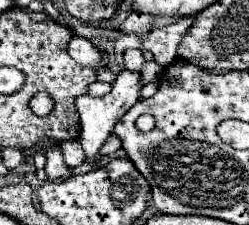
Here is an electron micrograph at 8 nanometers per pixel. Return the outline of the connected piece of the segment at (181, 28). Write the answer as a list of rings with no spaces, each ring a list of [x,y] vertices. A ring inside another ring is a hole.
[[[183,18],[177,20],[175,24],[169,24],[165,28],[155,28],[141,38],[143,50],[149,50],[155,56],[155,62],[161,64],[163,68],[169,66],[175,58],[177,58],[177,44],[181,42],[183,34],[189,30],[189,26],[193,24],[193,18]]]

